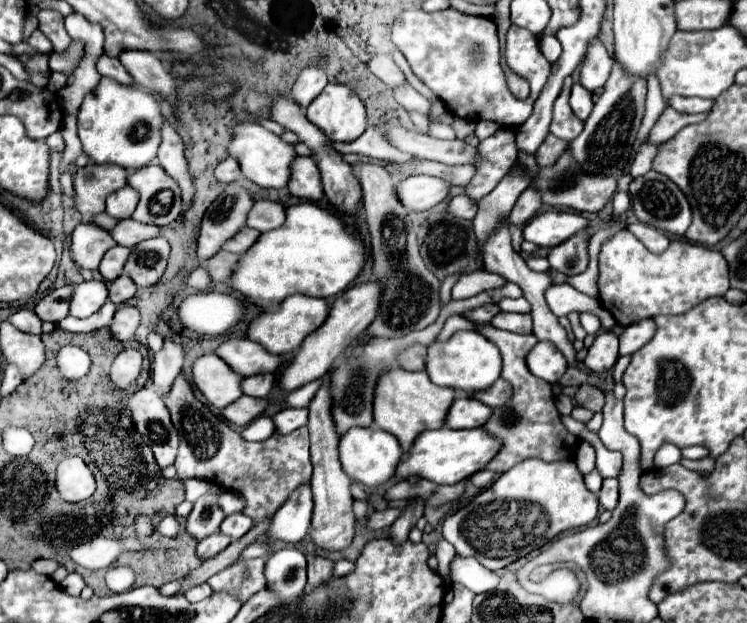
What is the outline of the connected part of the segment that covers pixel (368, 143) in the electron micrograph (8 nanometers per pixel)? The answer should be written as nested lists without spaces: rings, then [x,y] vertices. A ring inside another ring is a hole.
[[[368,127],[366,133],[362,137],[358,137],[352,143],[330,142],[332,149],[340,151],[340,153],[362,153],[362,155],[370,155],[370,157],[378,157],[378,159],[388,159],[388,161],[396,161],[398,163],[406,163],[417,159],[408,153],[400,153],[398,149],[394,149],[392,145],[388,145],[388,141],[378,133],[376,127]]]

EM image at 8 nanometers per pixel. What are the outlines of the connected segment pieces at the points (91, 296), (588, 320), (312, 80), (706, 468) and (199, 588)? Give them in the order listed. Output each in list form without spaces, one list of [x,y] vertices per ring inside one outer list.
[[[84,281],[74,287],[70,301],[70,315],[88,317],[96,313],[106,303],[106,299],[108,299],[108,291],[102,281]]]
[[[580,313],[580,323],[582,323],[584,331],[590,333],[590,335],[596,335],[598,329],[600,329],[600,321],[598,321],[598,317],[592,315],[592,313]]]
[[[306,67],[306,69],[302,69],[302,73],[298,75],[298,79],[292,87],[292,97],[296,97],[296,101],[300,101],[302,109],[306,109],[310,105],[310,101],[314,101],[326,85],[328,85],[328,79],[322,69]]]
[[[710,456],[700,460],[688,460],[683,458],[680,460],[680,464],[693,471],[711,473],[715,467],[715,459]]]
[[[204,583],[204,585],[196,585],[196,587],[188,589],[188,593],[184,593],[184,597],[186,597],[190,603],[200,601],[200,599],[206,599],[206,597],[210,597],[210,595],[212,595],[212,589],[210,589],[208,583]]]

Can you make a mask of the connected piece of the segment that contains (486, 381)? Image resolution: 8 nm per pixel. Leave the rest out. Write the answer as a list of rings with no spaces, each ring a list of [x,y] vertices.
[[[456,331],[448,341],[434,341],[426,353],[426,373],[432,383],[466,391],[468,396],[490,387],[500,377],[502,361],[494,343],[476,331]]]

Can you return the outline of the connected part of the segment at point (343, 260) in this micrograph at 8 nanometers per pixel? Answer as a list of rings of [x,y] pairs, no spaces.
[[[296,203],[286,207],[286,221],[280,225],[280,229],[272,229],[268,233],[262,233],[256,239],[256,245],[248,249],[248,253],[240,255],[240,261],[236,263],[236,269],[230,277],[230,289],[238,291],[248,303],[258,305],[260,309],[270,309],[280,305],[288,295],[300,293],[308,297],[332,297],[342,293],[360,273],[364,265],[364,243],[358,233],[352,233],[344,227],[338,213],[326,211],[318,207],[316,203]]]

